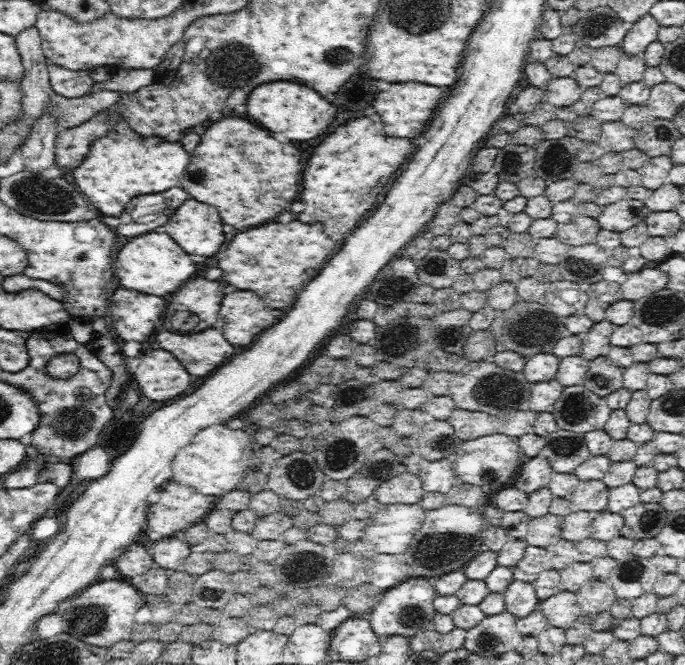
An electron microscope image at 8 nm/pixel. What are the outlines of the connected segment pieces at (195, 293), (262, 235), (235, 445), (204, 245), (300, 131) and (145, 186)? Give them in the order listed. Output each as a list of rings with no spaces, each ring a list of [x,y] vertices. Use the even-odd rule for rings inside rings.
[[[196,278],[188,284],[184,284],[172,298],[172,302],[166,308],[166,320],[164,320],[164,328],[168,332],[178,332],[172,328],[170,320],[174,318],[176,312],[192,312],[200,318],[200,322],[196,324],[196,328],[188,330],[188,332],[200,332],[204,328],[210,328],[216,324],[216,316],[220,310],[220,302],[224,298],[222,286],[214,280],[206,280],[206,278]]]
[[[294,220],[284,226],[272,222],[234,236],[224,252],[226,256],[220,260],[222,278],[240,290],[258,292],[260,298],[268,300],[274,308],[288,308],[294,304],[296,294],[324,268],[332,248],[334,242],[324,234],[322,224],[302,224]]]
[[[212,426],[202,432],[176,454],[176,460],[172,464],[174,480],[180,484],[188,484],[196,488],[202,495],[220,497],[239,488],[242,480],[242,472],[248,466],[248,446],[250,446],[250,434],[243,429],[230,430],[226,426]]]
[[[186,200],[168,220],[168,224],[162,226],[164,232],[168,232],[188,254],[202,254],[212,256],[220,250],[224,242],[222,234],[222,220],[216,212],[216,208],[198,202],[198,200]]]
[[[268,82],[260,88],[254,88],[248,96],[246,108],[248,116],[258,120],[260,126],[266,126],[268,132],[284,134],[284,138],[290,140],[318,138],[336,116],[336,108],[330,102],[326,102],[318,92],[292,82]]]
[[[122,118],[113,128],[91,142],[82,163],[74,167],[73,180],[79,189],[94,205],[100,216],[116,216],[122,214],[122,208],[140,194],[168,190],[172,186],[180,186],[182,174],[190,162],[190,154],[182,148],[180,142],[154,140],[144,138],[128,125]]]

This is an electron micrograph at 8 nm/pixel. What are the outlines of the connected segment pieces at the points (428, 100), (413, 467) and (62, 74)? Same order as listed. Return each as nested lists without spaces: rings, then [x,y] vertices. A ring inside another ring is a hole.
[[[392,84],[386,92],[380,92],[376,96],[374,108],[382,116],[382,122],[384,122],[388,136],[414,138],[414,136],[420,136],[427,128],[426,122],[432,116],[434,108],[438,106],[440,98],[442,98],[440,88],[434,88],[430,84]]]
[[[413,452],[401,458],[401,462],[408,473],[420,478],[425,492],[442,492],[446,495],[458,481],[451,458],[428,462]]]
[[[48,60],[49,81],[59,96],[81,98],[91,94],[92,86],[108,80],[111,76],[104,66],[92,70],[68,70]]]

